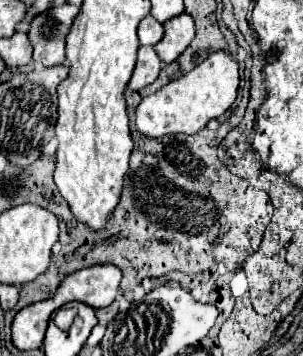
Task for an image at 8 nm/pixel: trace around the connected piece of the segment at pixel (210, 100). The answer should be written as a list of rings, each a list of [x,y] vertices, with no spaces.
[[[218,50],[188,74],[168,82],[152,96],[146,96],[136,108],[136,128],[150,138],[158,138],[164,134],[196,134],[212,118],[220,118],[234,104],[238,84],[238,62],[228,52]]]

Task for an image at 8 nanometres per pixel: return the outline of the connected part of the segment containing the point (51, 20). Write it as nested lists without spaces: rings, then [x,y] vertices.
[[[62,4],[54,6],[44,14],[38,14],[30,26],[30,42],[34,44],[34,62],[38,66],[56,66],[64,64],[66,34],[72,28],[72,22],[78,14],[78,6]]]

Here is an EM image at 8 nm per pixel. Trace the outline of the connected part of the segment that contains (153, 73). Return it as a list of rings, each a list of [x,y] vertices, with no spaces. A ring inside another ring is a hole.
[[[140,46],[136,68],[134,68],[132,80],[128,82],[128,88],[140,90],[140,88],[152,84],[158,78],[158,72],[160,72],[160,58],[154,52],[154,48],[152,46]]]

